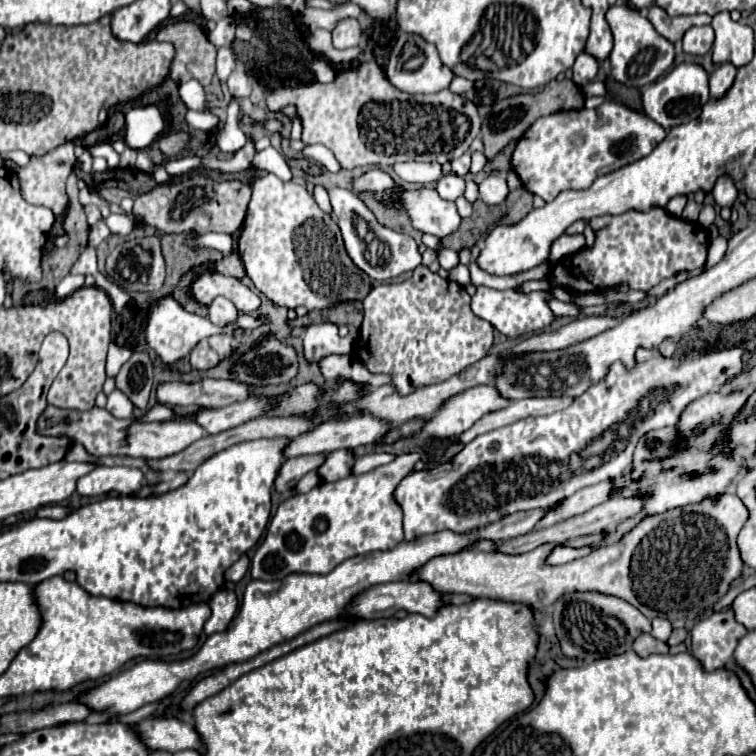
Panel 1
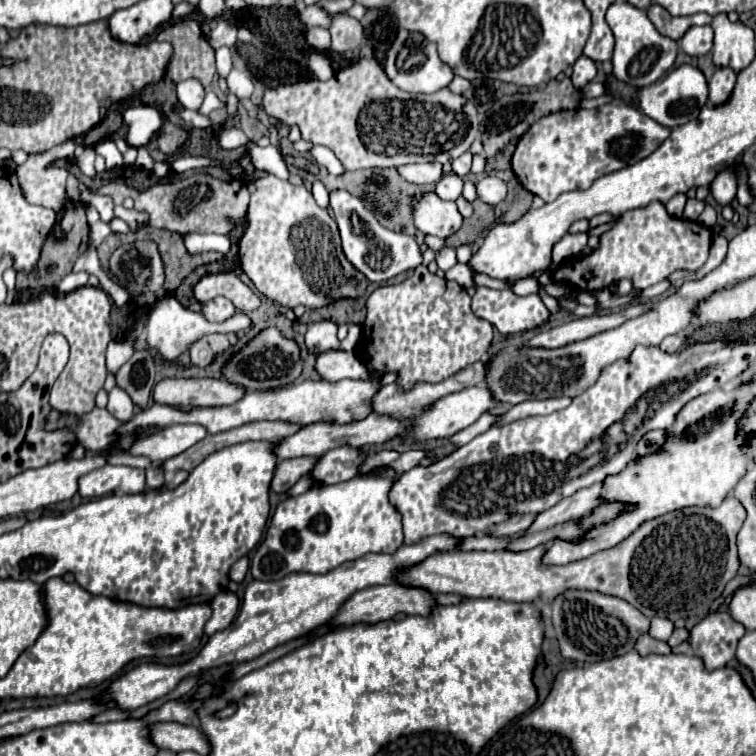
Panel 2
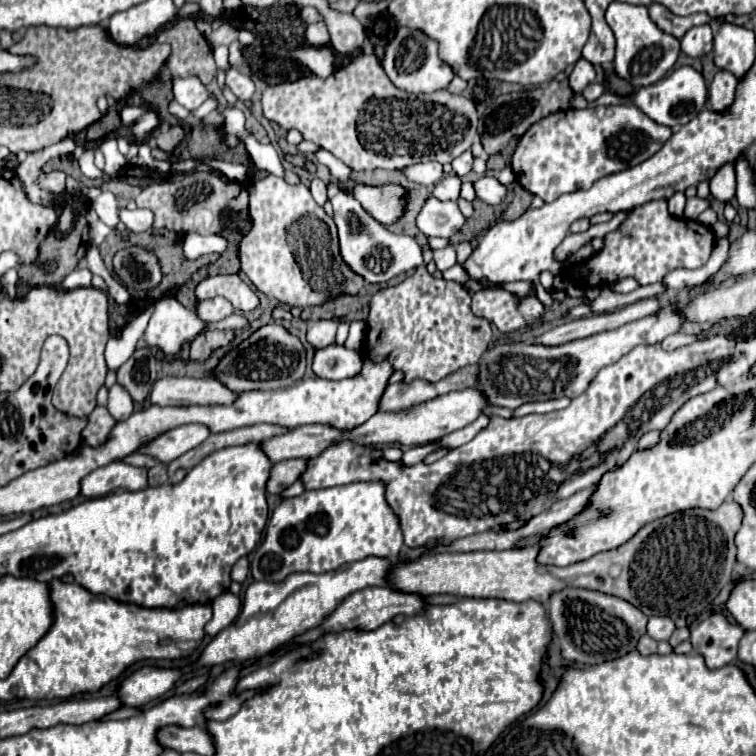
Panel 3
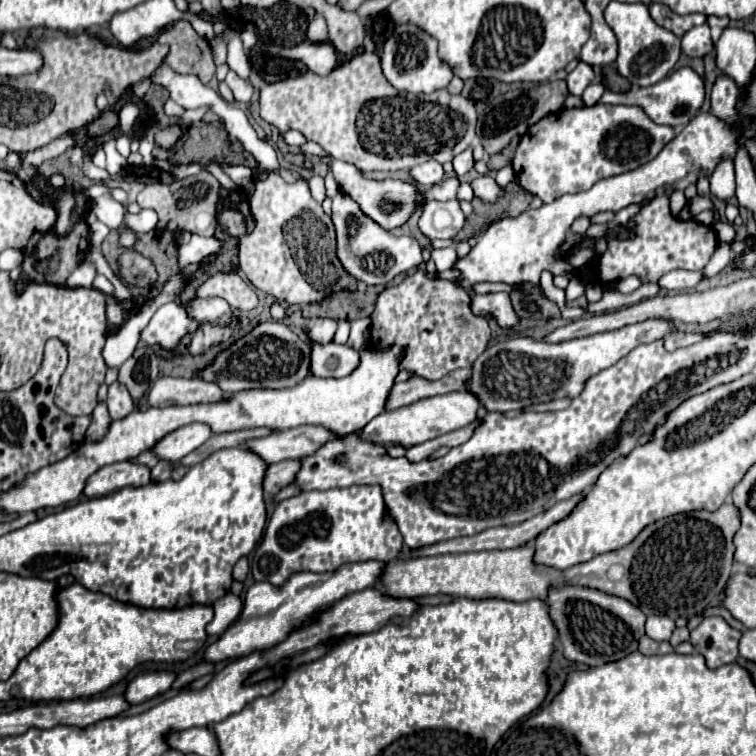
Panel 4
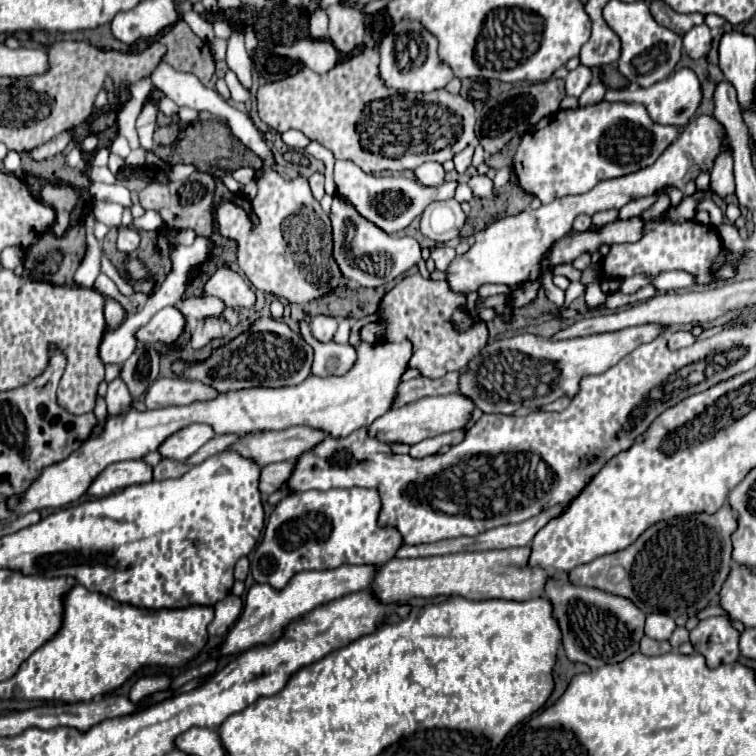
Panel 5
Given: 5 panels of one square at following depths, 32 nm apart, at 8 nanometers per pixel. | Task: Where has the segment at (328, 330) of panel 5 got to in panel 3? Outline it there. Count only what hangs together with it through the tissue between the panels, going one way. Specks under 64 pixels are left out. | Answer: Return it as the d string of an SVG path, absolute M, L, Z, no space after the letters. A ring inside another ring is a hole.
M314 320L308 324L308 342L314 348L324 348L334 344L334 336L336 336L336 320Z

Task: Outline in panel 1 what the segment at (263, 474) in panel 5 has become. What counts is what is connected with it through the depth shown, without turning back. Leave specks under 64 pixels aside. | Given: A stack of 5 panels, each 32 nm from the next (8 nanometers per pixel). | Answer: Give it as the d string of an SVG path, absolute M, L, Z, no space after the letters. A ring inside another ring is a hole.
M316 454L316 456L298 456L298 458L288 458L282 462L280 470L278 470L278 476L274 480L274 490L276 492L286 492L290 488L296 486L296 482L316 470L320 466L320 460L324 460L326 454Z

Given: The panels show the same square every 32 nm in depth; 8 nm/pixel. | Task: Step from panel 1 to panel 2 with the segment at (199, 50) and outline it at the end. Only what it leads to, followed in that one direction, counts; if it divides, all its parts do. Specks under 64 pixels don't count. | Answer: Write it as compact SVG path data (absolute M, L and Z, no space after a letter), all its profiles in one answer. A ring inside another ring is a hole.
M178 20L158 32L160 42L170 42L174 54L168 62L172 80L198 78L204 86L216 76L214 48L208 44L196 20Z

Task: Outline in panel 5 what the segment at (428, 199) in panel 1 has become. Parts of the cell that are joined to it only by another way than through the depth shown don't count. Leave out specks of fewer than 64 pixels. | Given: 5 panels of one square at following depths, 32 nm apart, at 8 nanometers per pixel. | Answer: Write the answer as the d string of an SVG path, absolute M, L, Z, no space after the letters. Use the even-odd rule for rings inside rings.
M454 198L436 202L424 210L420 220L420 232L434 242L448 242L460 234L464 220L466 214Z

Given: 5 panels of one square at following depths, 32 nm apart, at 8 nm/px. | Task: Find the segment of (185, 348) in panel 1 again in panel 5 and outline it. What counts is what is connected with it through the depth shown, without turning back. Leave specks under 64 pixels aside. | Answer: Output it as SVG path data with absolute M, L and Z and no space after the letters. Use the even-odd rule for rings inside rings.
M166 306L160 312L156 312L146 326L138 328L136 340L148 344L154 344L158 340L164 344L172 344L182 334L184 326L186 326L184 316L174 306Z

